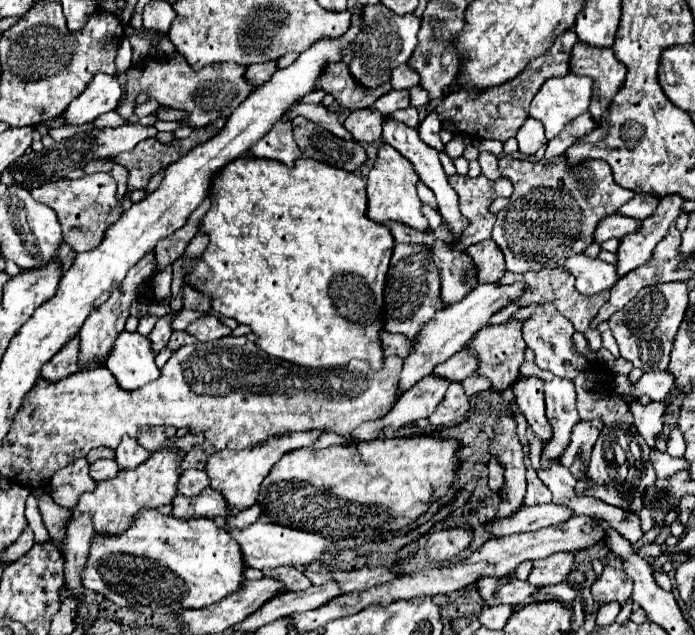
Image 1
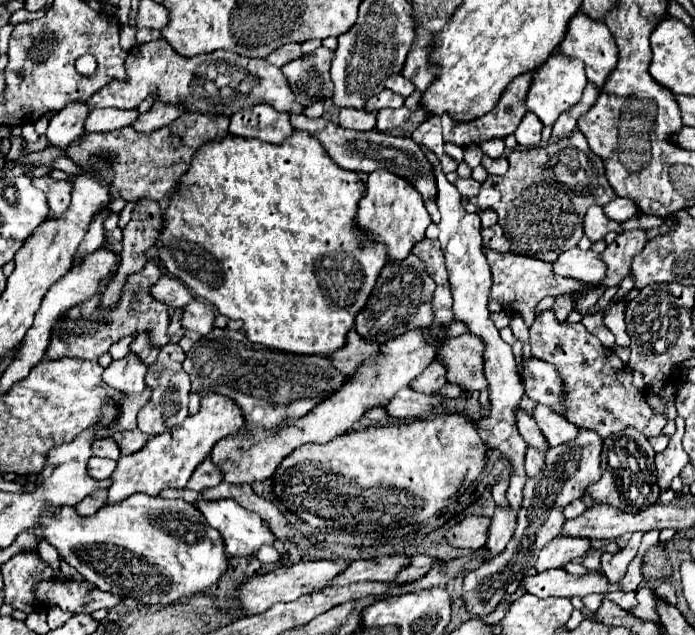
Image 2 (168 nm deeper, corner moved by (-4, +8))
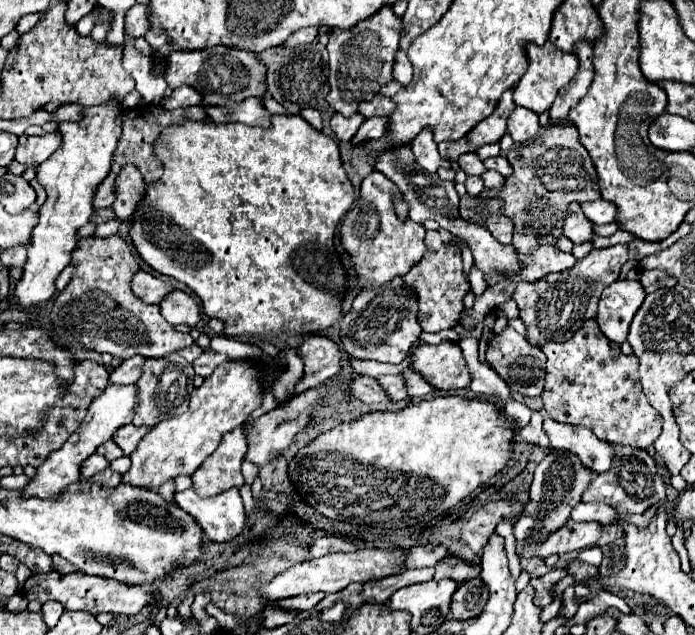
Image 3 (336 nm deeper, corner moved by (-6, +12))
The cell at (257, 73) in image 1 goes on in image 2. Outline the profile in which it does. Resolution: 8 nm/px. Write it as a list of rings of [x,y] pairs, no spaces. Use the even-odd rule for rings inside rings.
[[[286,44],[286,46],[282,46],[282,48],[274,50],[274,52],[270,52],[266,60],[268,60],[270,64],[282,68],[286,62],[296,60],[298,56],[302,56],[302,48],[300,48],[300,44]]]

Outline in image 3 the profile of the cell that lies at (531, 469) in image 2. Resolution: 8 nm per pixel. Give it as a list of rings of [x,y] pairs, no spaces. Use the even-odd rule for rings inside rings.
[[[534,412],[528,428],[522,428],[520,430],[520,436],[526,442],[538,446],[540,450],[548,450],[550,448],[550,442],[548,442],[548,436],[544,434],[544,430],[542,430],[542,420],[544,420],[544,414],[542,412]]]

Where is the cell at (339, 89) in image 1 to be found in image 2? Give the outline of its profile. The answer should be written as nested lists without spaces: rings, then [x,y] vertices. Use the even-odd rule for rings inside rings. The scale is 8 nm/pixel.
[[[320,46],[312,54],[304,54],[298,60],[292,60],[280,68],[290,88],[294,88],[298,104],[310,106],[332,92],[332,82],[330,82],[332,54],[334,54],[332,50]],[[314,80],[316,82],[320,80],[322,96],[314,96]]]

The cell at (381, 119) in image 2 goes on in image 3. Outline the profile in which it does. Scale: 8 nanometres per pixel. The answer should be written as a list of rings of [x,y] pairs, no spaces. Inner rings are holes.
[[[372,116],[368,118],[362,126],[360,126],[360,132],[356,132],[356,136],[352,138],[352,144],[358,144],[358,142],[364,142],[364,140],[370,140],[370,138],[380,138],[386,134],[388,130],[388,118],[384,116]]]

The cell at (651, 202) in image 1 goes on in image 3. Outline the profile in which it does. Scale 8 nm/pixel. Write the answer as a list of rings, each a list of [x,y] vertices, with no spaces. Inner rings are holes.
[[[594,200],[594,202],[584,202],[582,204],[584,214],[594,222],[594,224],[608,224],[618,218],[618,208],[616,204],[608,200]]]

